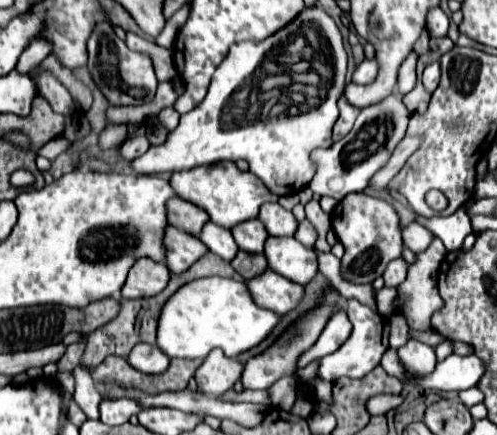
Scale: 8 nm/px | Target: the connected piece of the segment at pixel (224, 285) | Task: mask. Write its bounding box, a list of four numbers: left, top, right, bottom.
[157,276,277,358]

